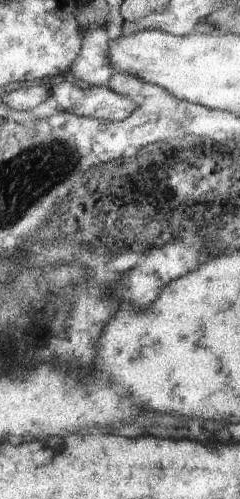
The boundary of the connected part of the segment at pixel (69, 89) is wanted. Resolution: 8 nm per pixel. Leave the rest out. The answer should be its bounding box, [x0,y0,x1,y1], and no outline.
[53,78,139,121]

